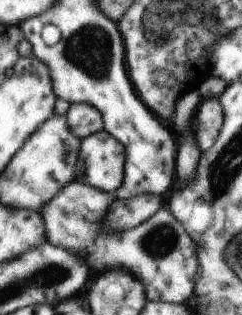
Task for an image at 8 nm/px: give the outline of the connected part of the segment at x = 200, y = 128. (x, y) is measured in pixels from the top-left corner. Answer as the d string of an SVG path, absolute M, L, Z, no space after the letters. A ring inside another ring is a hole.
M220 98L203 99L197 108L194 119L197 143L203 151L207 151L215 143L224 121Z

